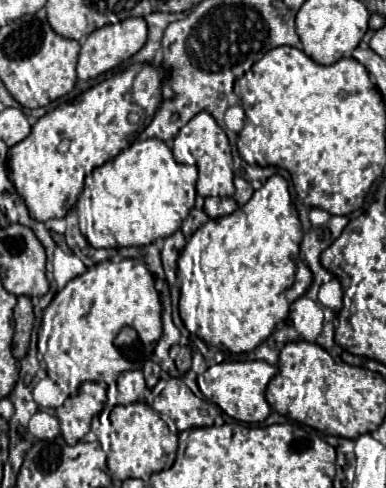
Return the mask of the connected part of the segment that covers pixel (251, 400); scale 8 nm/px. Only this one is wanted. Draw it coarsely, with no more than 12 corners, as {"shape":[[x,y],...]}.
{"shape":[[262,360],[222,362],[202,394],[230,418],[270,414],[266,386],[278,368]]}

